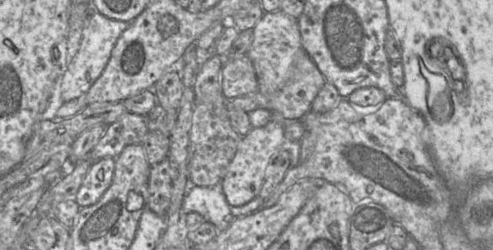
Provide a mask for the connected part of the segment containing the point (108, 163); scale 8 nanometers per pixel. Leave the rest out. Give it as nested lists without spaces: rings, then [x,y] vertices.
[[[108,157],[92,163],[77,192],[75,200],[80,207],[96,204],[112,183],[115,159]]]

